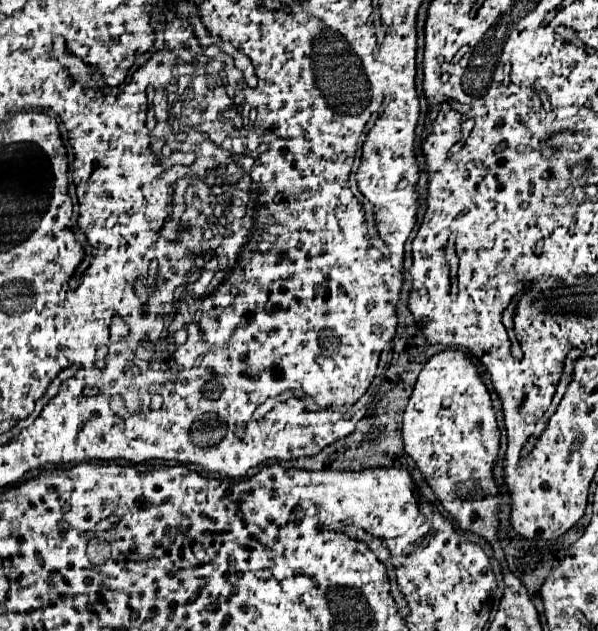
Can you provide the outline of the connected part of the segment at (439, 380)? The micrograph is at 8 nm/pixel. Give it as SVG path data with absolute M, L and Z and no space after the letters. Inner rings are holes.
M441 351L425 363L403 413L403 441L407 455L417 463L429 487L441 499L443 507L457 519L459 527L485 537L489 543L497 543L499 485L493 479L493 465L499 455L497 415L475 363L463 351Z

